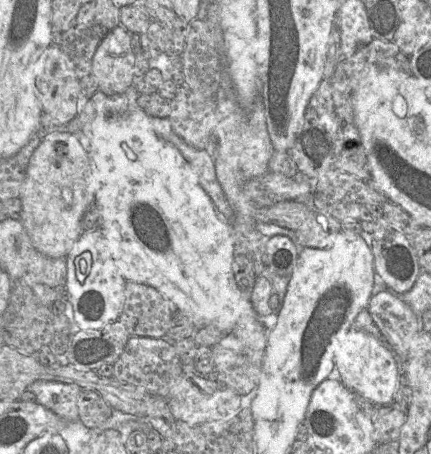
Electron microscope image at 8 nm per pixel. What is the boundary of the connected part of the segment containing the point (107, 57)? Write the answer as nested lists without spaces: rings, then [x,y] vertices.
[[[121,24],[117,25],[101,40],[93,56],[91,74],[98,83],[99,91],[106,95],[118,95],[133,87],[134,60],[131,33]]]

